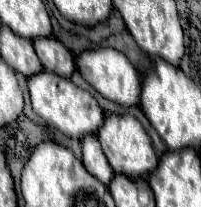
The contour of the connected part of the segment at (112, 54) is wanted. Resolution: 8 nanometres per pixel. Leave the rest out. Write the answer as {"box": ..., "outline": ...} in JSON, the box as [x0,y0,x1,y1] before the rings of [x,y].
{"box":[77,50,141,106],"outline":[[[87,50],[77,56],[77,70],[103,98],[121,106],[139,104],[141,78],[119,50]]]}

